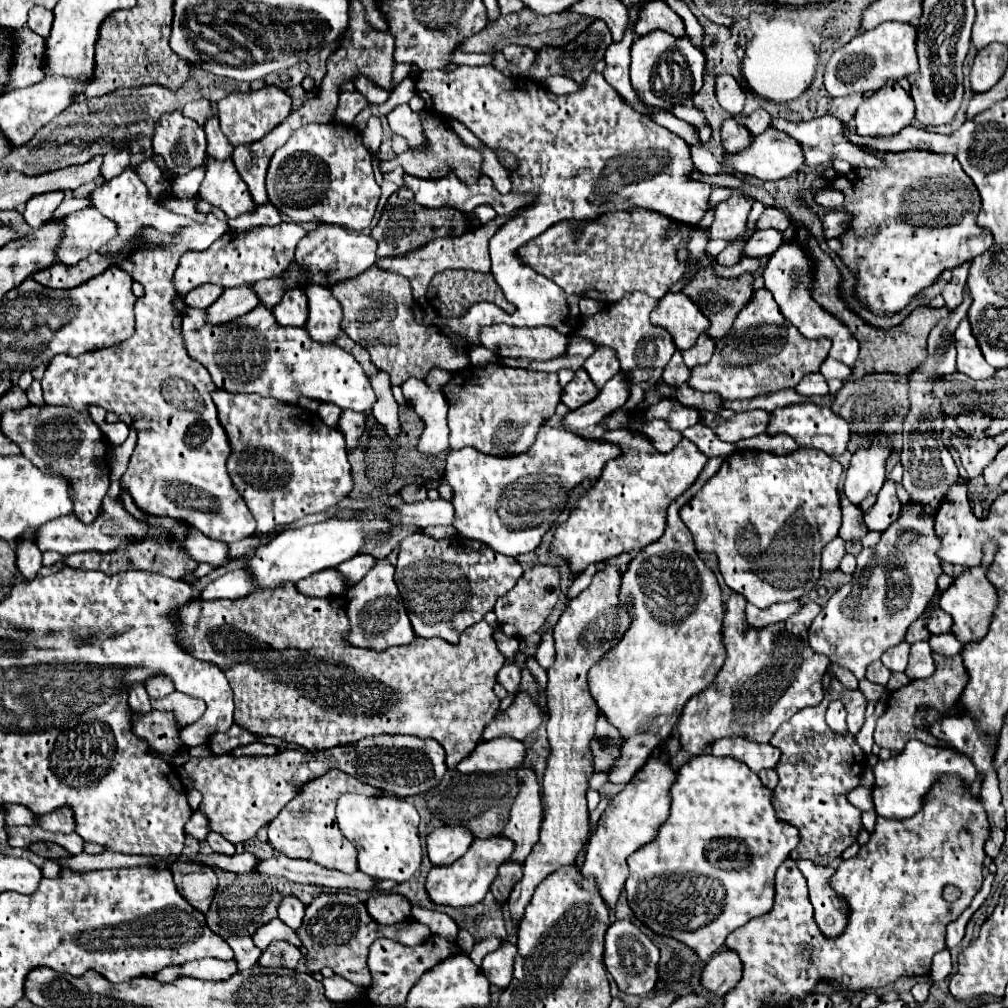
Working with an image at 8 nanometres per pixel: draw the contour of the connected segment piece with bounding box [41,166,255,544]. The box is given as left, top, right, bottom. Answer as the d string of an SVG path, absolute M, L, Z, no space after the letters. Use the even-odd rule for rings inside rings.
M127 166L121 176L89 194L93 208L117 224L115 240L103 244L99 252L119 254L131 248L131 254L113 266L127 270L145 288L145 294L135 304L135 334L115 344L115 348L97 348L83 356L55 356L41 380L43 397L47 404L75 410L87 410L87 404L97 404L115 416L127 412L137 430L137 444L121 486L129 490L141 510L183 520L205 536L229 544L251 536L255 524L251 524L249 508L227 476L225 462L231 448L211 400L215 384L211 384L207 368L187 356L181 334L181 312L175 306L179 294L173 286L179 258L189 250L207 250L229 226L213 214L199 224L187 216L169 212L148 192L135 168ZM143 226L171 234L173 240L163 246L143 246L147 244L141 236Z

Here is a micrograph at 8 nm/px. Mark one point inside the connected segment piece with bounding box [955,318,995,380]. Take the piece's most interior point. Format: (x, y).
(970, 361)

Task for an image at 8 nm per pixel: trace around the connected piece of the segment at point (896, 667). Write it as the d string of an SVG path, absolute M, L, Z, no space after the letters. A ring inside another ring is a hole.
M897 644L895 648L889 648L889 652L885 652L881 656L883 666L887 666L891 672L905 672L907 668L907 656L909 656L909 644Z

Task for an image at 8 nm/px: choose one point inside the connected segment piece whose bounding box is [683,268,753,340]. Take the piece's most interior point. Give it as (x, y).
(719, 299)

